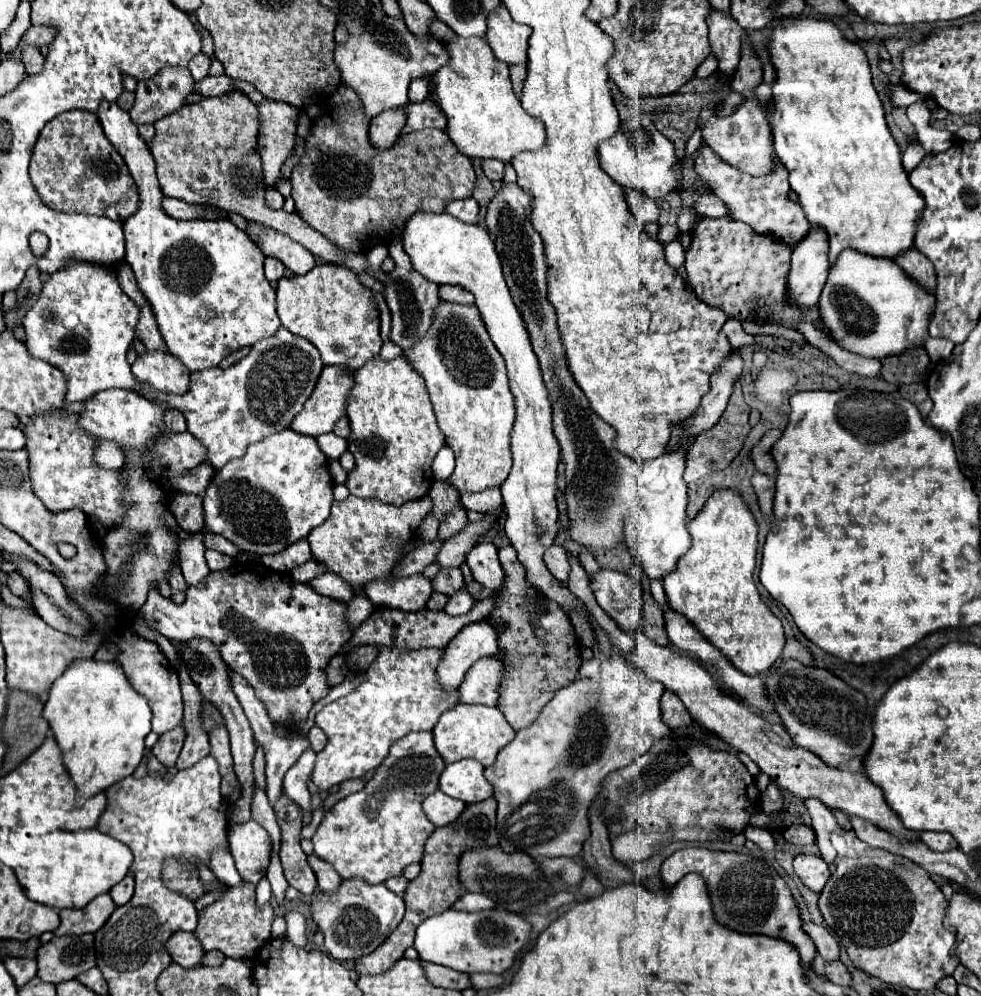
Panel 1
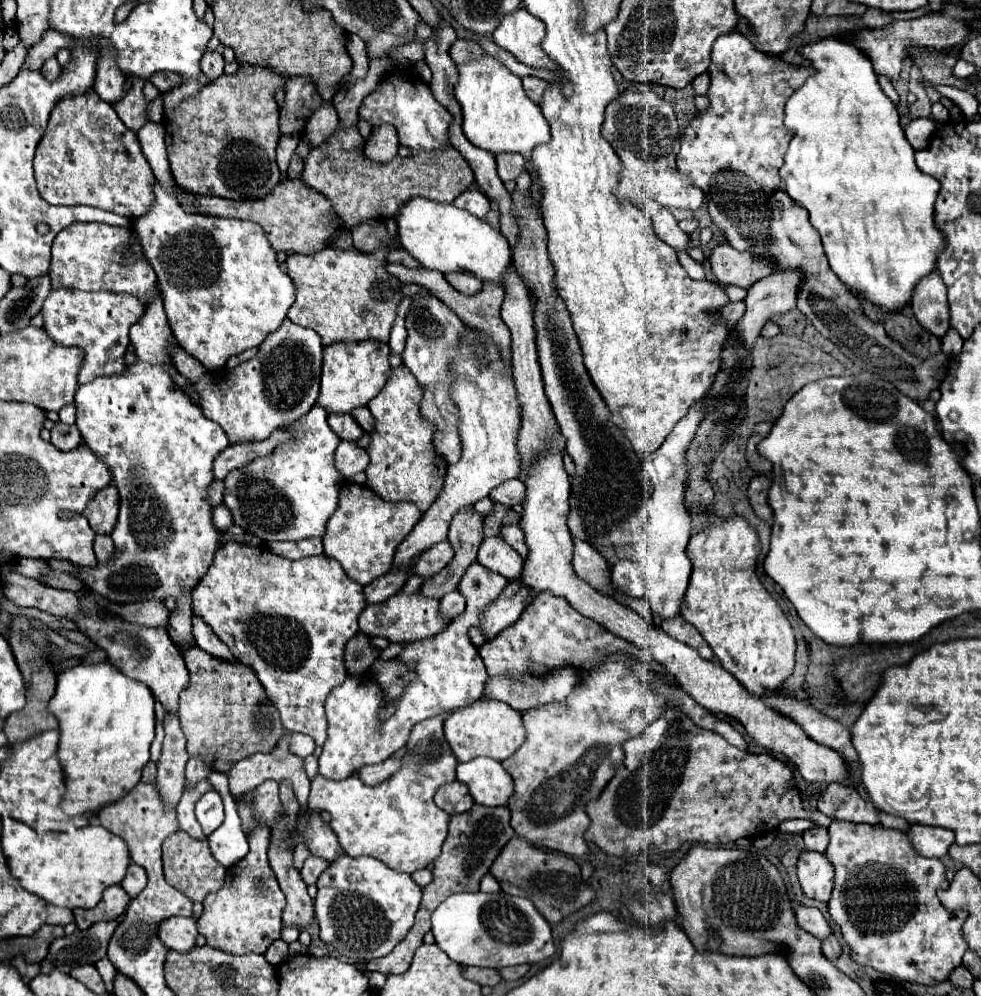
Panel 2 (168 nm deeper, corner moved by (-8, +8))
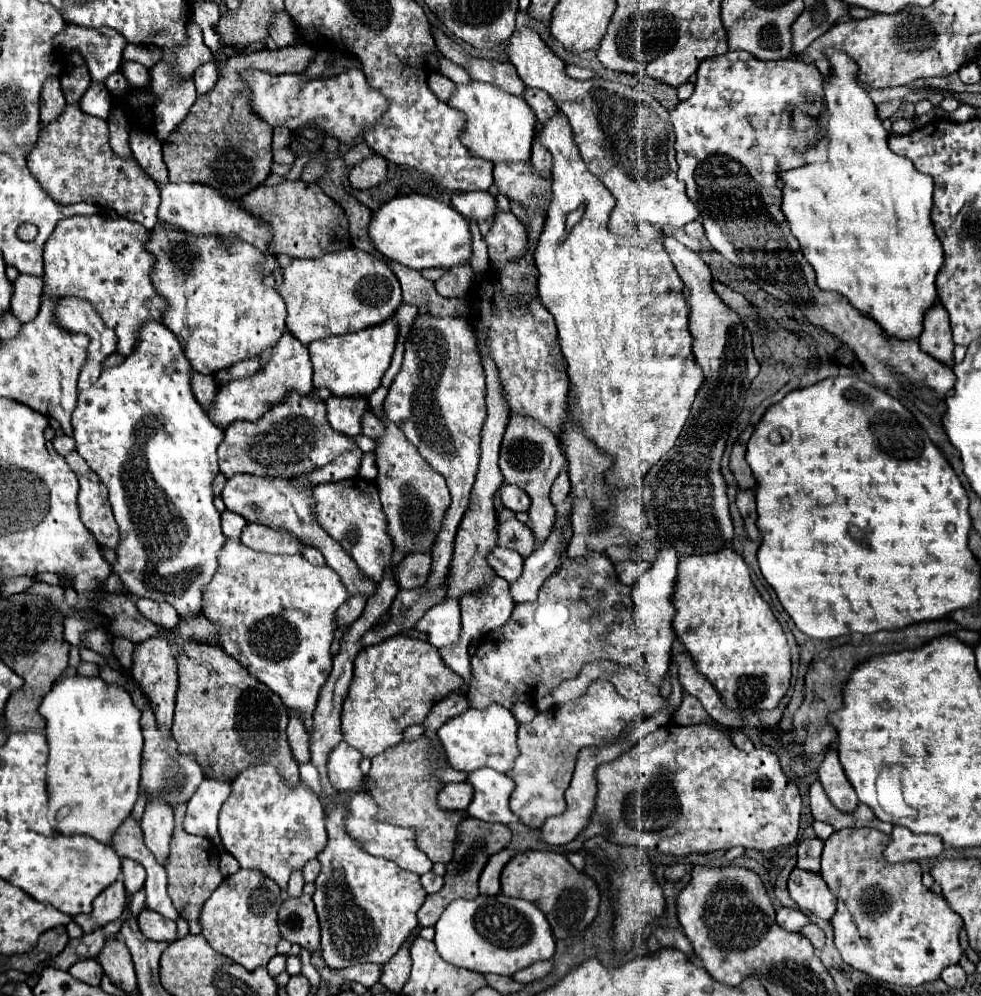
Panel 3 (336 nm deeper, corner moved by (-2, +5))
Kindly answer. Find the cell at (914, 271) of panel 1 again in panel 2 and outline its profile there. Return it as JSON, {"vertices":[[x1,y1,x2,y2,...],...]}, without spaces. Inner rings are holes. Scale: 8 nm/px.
{"vertices":[[937,272,929,274,919,282,911,308,917,322,933,336,943,340,949,328,949,302,947,288]]}

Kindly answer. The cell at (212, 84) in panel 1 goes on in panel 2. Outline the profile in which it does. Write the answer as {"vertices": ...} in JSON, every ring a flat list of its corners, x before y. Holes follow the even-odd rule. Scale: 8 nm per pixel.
{"vertices":[[155,72,155,76,151,76,149,82,155,84,161,92,167,92,167,90,175,88,181,82,181,76,173,74,173,72]]}

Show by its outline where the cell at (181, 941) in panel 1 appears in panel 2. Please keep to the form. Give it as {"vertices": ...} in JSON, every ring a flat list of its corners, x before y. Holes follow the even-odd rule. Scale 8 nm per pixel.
{"vertices":[[167,918,159,924,159,938,169,950,189,952,195,946,197,924,193,918]]}

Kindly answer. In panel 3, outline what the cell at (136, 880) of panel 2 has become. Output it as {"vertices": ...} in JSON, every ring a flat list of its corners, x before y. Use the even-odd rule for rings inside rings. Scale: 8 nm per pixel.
{"vertices":[[123,859,123,883,129,895,135,895,143,889,145,883,145,869,139,863,133,863,131,859]]}

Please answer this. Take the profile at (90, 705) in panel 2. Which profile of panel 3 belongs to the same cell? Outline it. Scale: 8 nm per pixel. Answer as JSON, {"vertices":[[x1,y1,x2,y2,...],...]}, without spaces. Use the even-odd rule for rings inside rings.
{"vertices":[[65,677,53,685,43,697,39,713,47,721,47,791,49,791,49,821,61,835,89,835,97,841,111,843,111,833,121,825,135,805,141,781,141,753,143,731,141,711,133,703,131,695,115,685,105,683,101,677]]}

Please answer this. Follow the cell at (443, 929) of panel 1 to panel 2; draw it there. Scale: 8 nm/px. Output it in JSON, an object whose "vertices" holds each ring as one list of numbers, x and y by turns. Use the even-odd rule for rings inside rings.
{"vertices":[[451,894,439,904,431,916,433,936,437,946,461,966,505,968,517,964,535,964,555,954,549,922,537,912,531,900,497,894]]}

